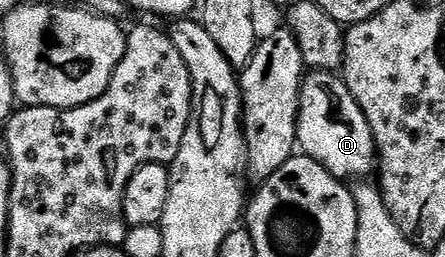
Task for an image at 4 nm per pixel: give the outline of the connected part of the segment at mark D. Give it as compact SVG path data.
M314 70L306 73L301 83L301 103L297 106L297 146L306 158L313 158L327 172L342 180L361 180L365 174L374 173L375 147L373 133L367 124L367 116L359 108L355 96L345 87L344 81L336 73L327 70Z

